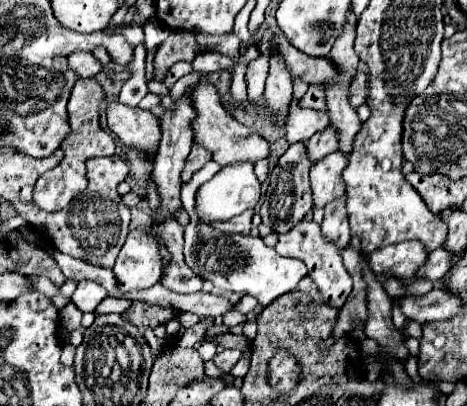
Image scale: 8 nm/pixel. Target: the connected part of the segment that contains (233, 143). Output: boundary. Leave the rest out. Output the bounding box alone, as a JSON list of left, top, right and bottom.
[189,83,269,165]

